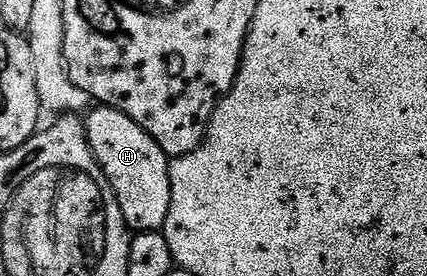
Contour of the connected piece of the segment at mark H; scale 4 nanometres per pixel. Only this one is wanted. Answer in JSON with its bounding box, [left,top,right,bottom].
[84,106,171,232]

